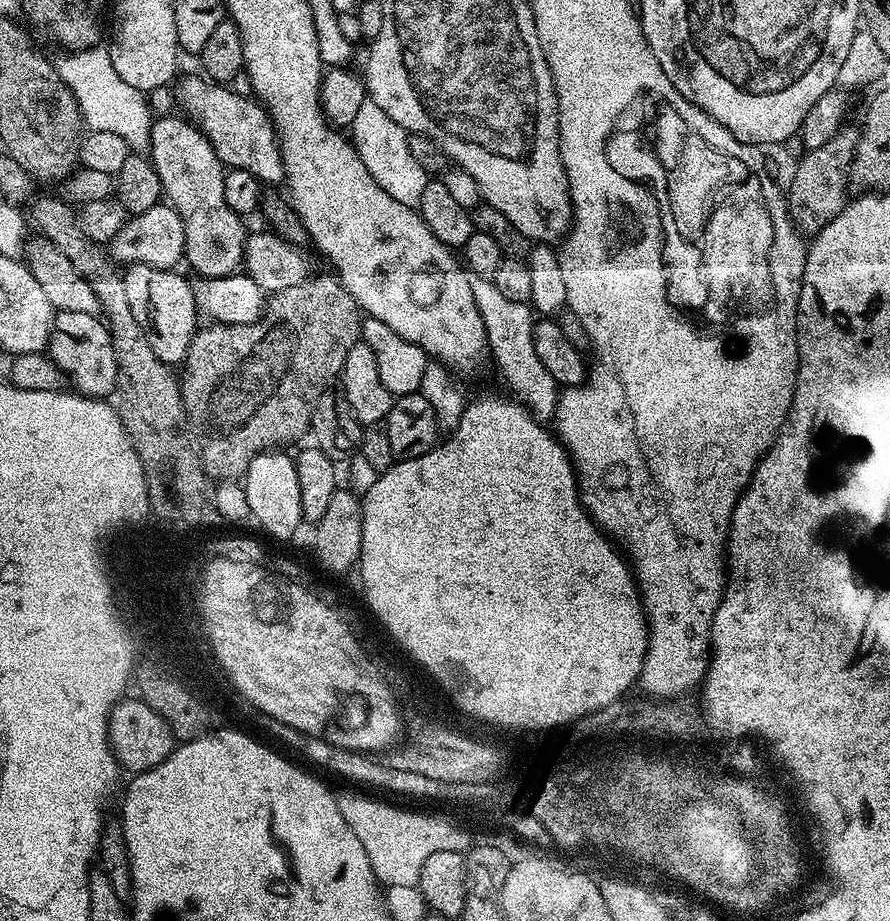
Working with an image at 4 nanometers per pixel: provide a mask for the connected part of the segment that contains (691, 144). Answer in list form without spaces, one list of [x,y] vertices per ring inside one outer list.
[[[689,133],[689,135],[685,138],[681,148],[680,148],[680,156],[678,156],[678,160],[676,164],[672,167],[672,169],[669,169],[668,175],[668,204],[666,200],[666,206],[670,208],[670,214],[672,216],[672,220],[670,220],[671,227],[675,229],[675,231],[682,236],[682,238],[686,238],[687,240],[691,240],[693,242],[699,241],[702,237],[702,234],[705,232],[706,224],[709,220],[709,216],[712,214],[712,211],[714,207],[716,206],[719,196],[727,189],[735,184],[739,184],[743,182],[746,178],[749,177],[750,169],[748,165],[746,165],[744,162],[742,162],[738,158],[734,158],[732,155],[730,155],[728,152],[720,151],[716,147],[710,146],[708,142],[704,138],[702,138],[700,135],[696,133]]]

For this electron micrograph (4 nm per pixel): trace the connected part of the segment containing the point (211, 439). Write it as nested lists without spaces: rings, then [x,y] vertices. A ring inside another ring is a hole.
[[[309,278],[303,280],[298,286],[290,286],[286,290],[275,293],[267,301],[264,314],[253,324],[218,324],[209,323],[209,328],[201,327],[197,331],[196,336],[190,342],[190,350],[188,356],[184,359],[182,365],[182,375],[179,377],[180,393],[182,394],[182,402],[184,409],[188,415],[188,423],[191,431],[194,433],[195,443],[198,445],[200,460],[204,463],[205,477],[212,476],[216,482],[236,482],[247,472],[250,462],[260,452],[279,449],[281,446],[288,446],[291,440],[296,440],[300,435],[307,433],[312,426],[312,415],[314,414],[314,406],[318,402],[318,398],[322,398],[322,394],[329,391],[328,384],[339,377],[342,366],[346,362],[346,353],[354,347],[359,340],[360,325],[362,323],[362,313],[360,307],[354,302],[352,295],[341,286],[339,279],[332,280],[316,280]]]

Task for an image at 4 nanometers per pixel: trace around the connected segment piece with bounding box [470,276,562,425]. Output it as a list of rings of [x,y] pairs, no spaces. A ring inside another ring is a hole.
[[[477,276],[471,277],[470,290],[474,292],[474,306],[478,306],[478,314],[482,314],[482,326],[486,326],[491,363],[496,363],[501,378],[508,383],[507,391],[524,405],[524,409],[539,424],[547,425],[555,421],[556,407],[562,388],[552,377],[550,370],[542,366],[542,361],[534,351],[536,320],[531,303],[523,304],[505,298],[498,291],[498,286],[494,286],[486,278]]]

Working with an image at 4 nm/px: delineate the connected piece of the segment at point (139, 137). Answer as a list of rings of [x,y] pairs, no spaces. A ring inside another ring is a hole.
[[[97,46],[81,52],[65,51],[60,55],[64,56],[55,57],[54,63],[62,82],[70,86],[78,102],[81,121],[93,132],[109,131],[118,134],[133,153],[147,153],[154,121],[153,109],[145,93],[139,92],[118,78],[107,47]]]

